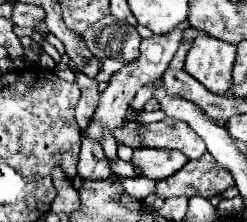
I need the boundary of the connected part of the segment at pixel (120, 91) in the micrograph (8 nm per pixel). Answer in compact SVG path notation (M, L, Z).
M184 21L184 25L182 25L180 29L174 29L174 31L168 33L168 35L152 35L150 39L142 39L140 57L138 57L134 63L130 63L130 65L126 65L124 69L120 69L118 73L114 73L112 79L108 81L106 91L100 95L100 105L98 105L98 109L96 109L96 113L94 113L94 119L92 119L92 123L88 125L88 129L84 131L88 139L100 143L104 131L114 133L116 129L120 129L120 127L124 125L124 115L126 115L128 105L130 105L130 101L134 99L136 91L138 91L140 87L144 87L146 83L152 83L152 81L156 81L156 79L160 79L162 73L168 69L168 63L172 61L172 57L174 57L178 45L180 45L182 29L184 29L184 27L188 27L188 21Z

